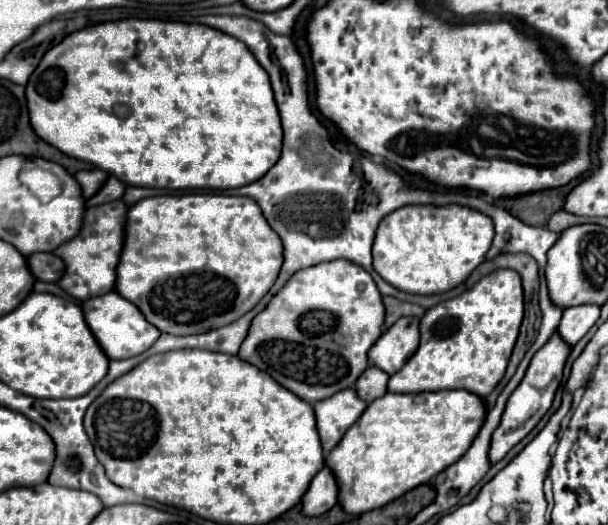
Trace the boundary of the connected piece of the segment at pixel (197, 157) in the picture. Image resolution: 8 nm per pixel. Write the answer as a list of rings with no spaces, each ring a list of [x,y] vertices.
[[[128,18],[128,20],[116,20],[116,22],[102,22],[94,26],[86,26],[78,32],[72,32],[66,36],[58,46],[50,48],[34,74],[28,80],[26,86],[26,98],[28,98],[28,110],[30,110],[30,122],[34,124],[34,132],[42,136],[48,144],[56,146],[68,156],[74,156],[78,160],[90,162],[96,168],[118,176],[120,182],[128,186],[146,186],[146,188],[168,188],[168,190],[228,190],[246,186],[250,182],[256,182],[278,162],[278,154],[282,154],[282,124],[280,114],[274,102],[274,94],[270,88],[268,74],[258,66],[256,58],[250,54],[250,50],[238,42],[236,38],[230,38],[228,34],[222,34],[220,30],[214,30],[210,26],[202,24],[184,24],[184,22],[164,22],[164,20],[140,20],[140,18]]]

